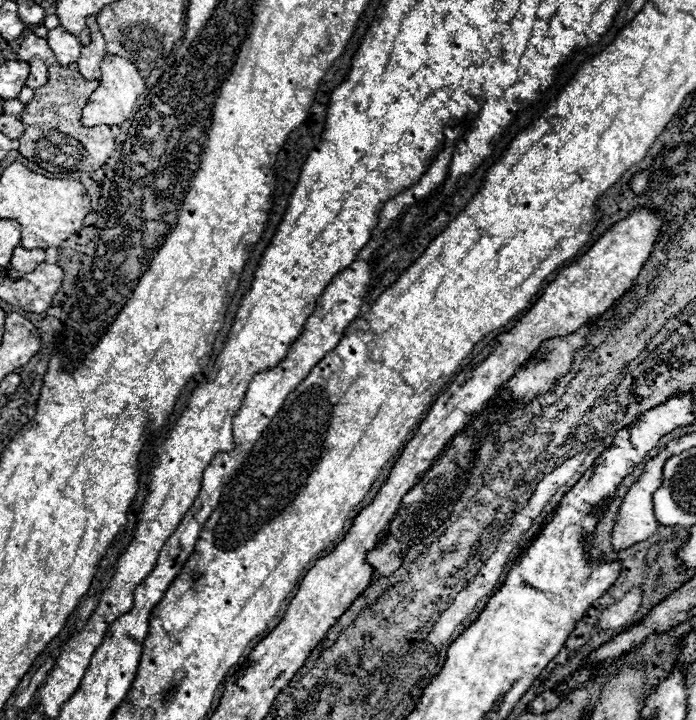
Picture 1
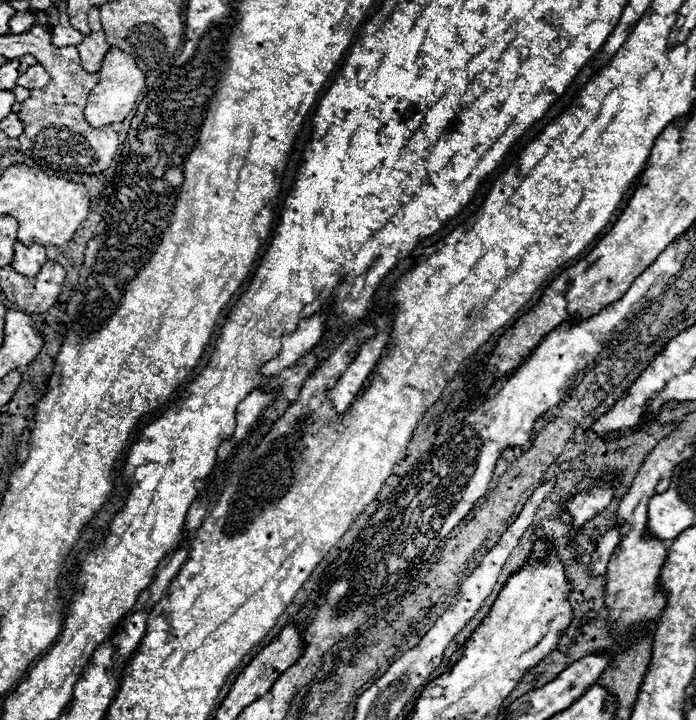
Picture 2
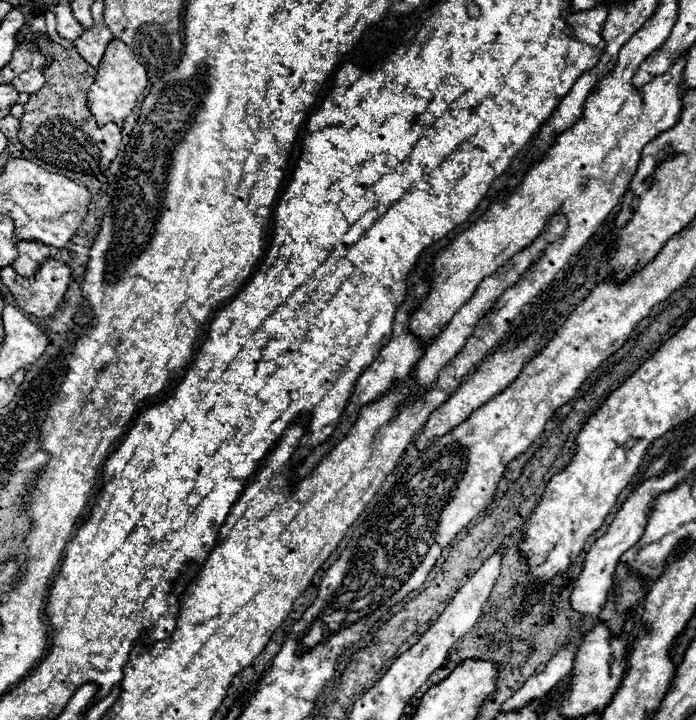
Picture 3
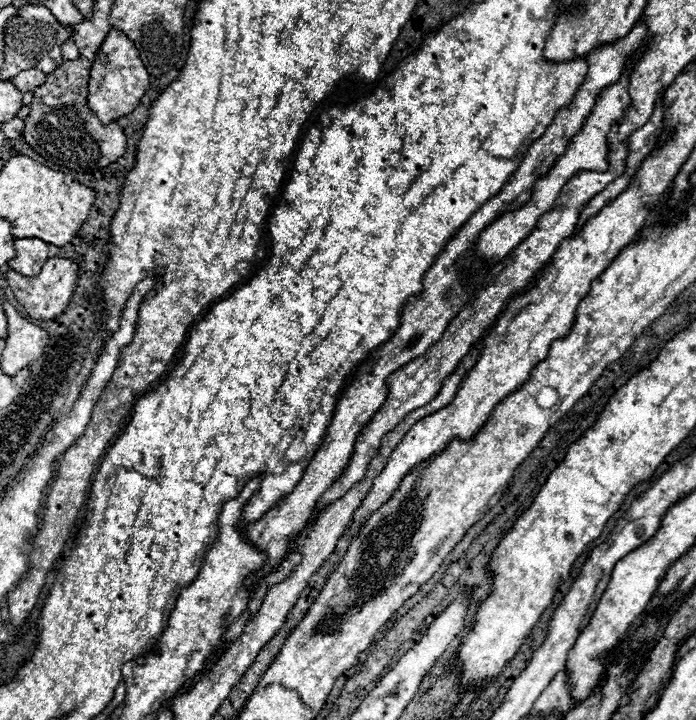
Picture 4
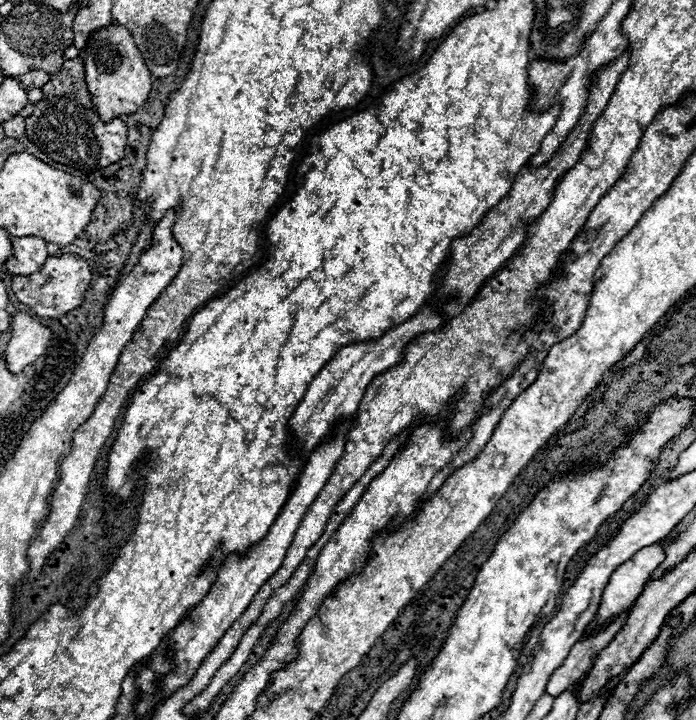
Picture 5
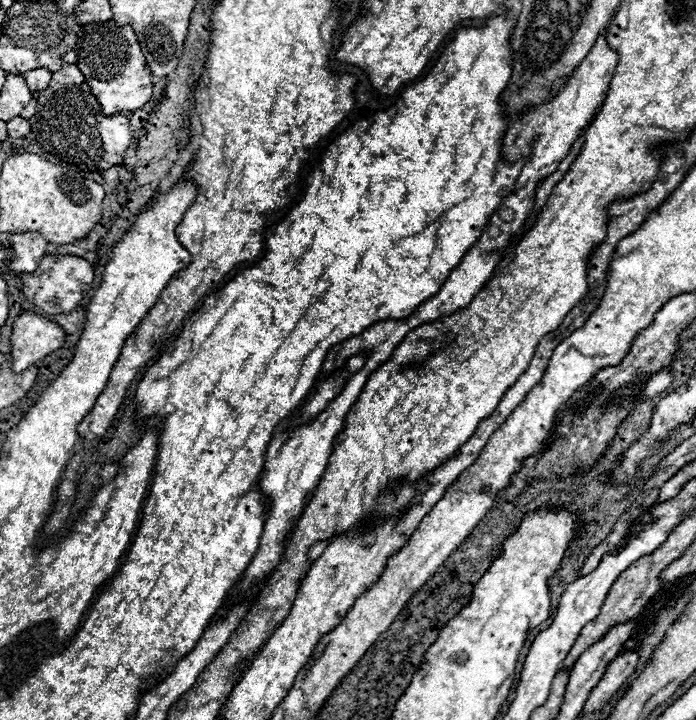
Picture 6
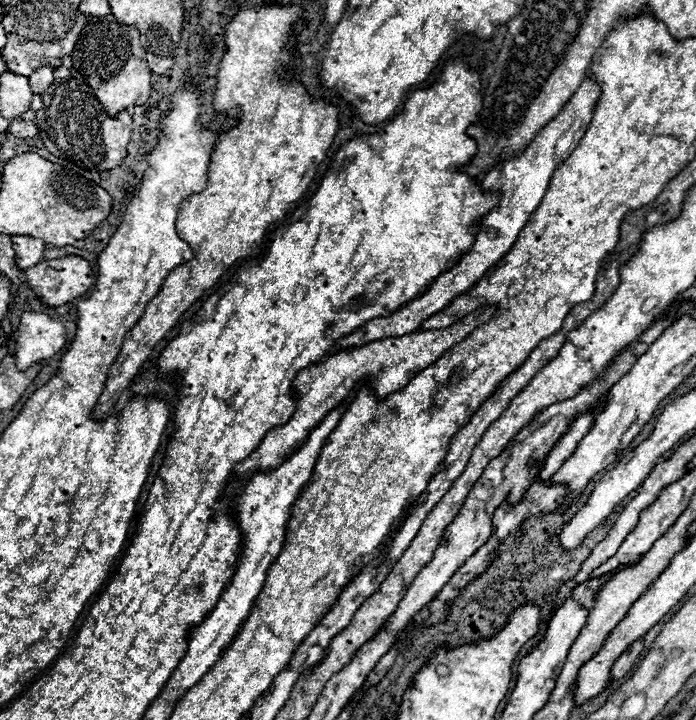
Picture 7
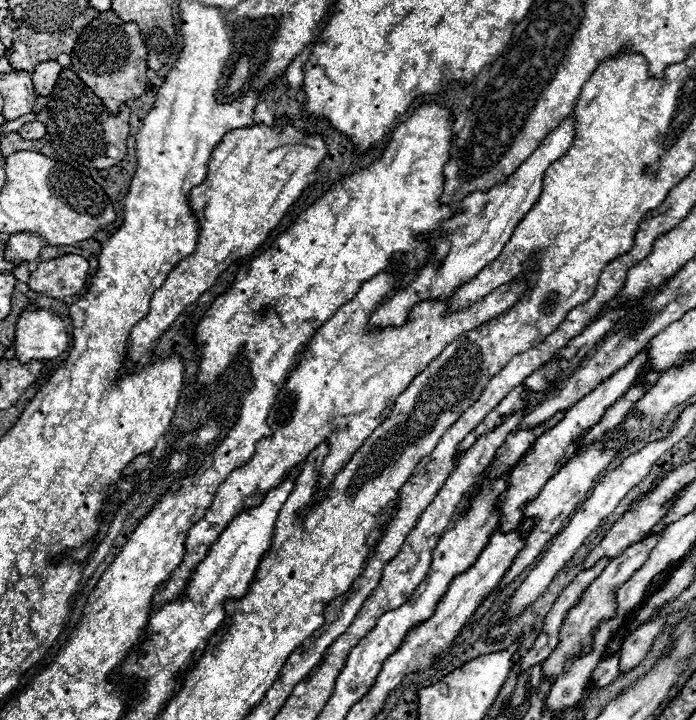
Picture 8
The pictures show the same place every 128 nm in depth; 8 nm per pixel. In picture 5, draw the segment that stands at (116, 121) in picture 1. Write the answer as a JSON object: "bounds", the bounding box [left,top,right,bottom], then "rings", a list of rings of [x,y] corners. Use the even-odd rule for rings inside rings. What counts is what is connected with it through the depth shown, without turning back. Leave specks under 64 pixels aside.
{"bounds":[80,26,152,122],"rings":[[[108,26],[96,30],[88,38],[88,46],[80,52],[80,56],[86,62],[86,84],[102,122],[110,122],[120,114],[132,114],[146,102],[152,84],[150,70],[146,68],[132,34],[124,26]]]}

